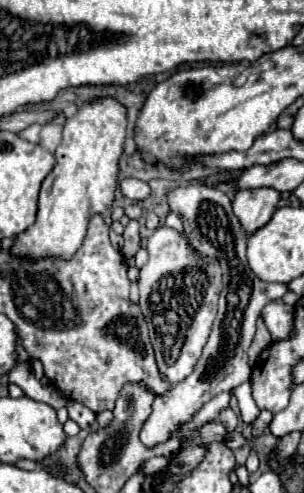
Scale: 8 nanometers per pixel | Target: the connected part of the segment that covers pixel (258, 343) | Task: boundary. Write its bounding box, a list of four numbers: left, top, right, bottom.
[248,316,270,364]

